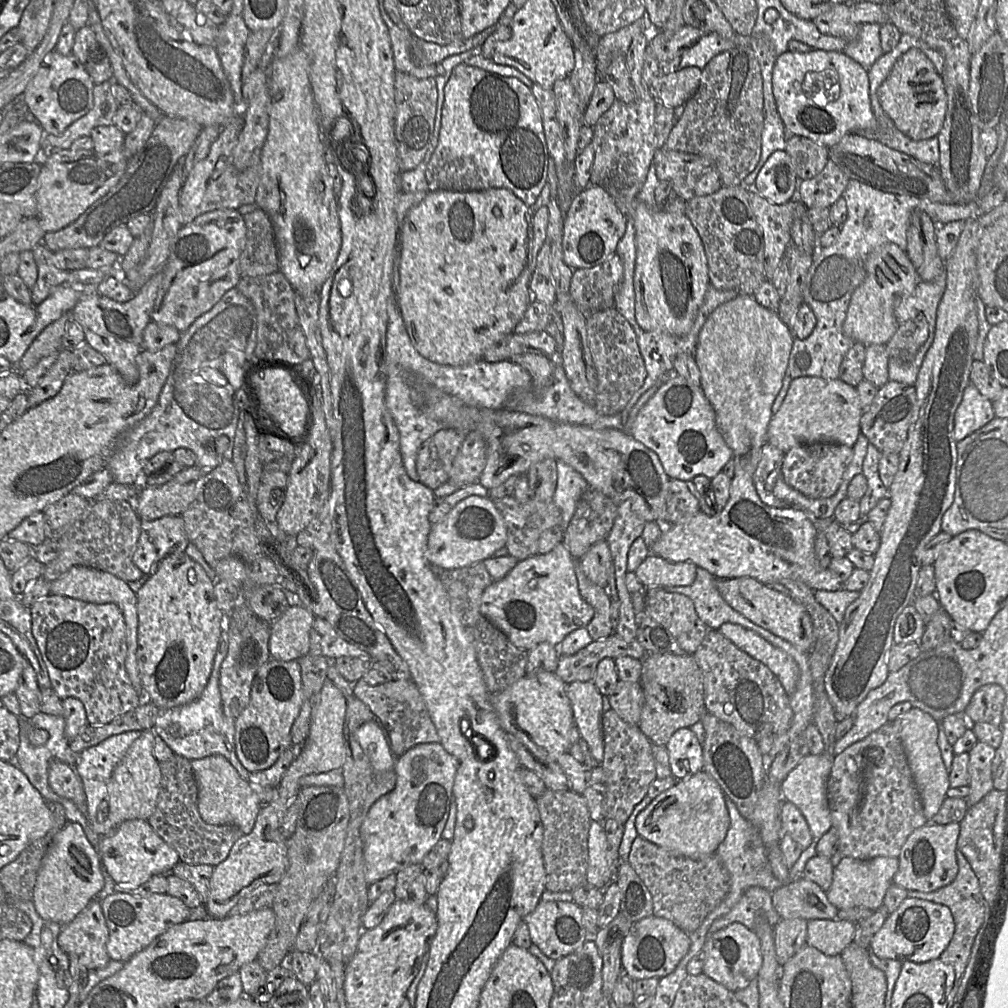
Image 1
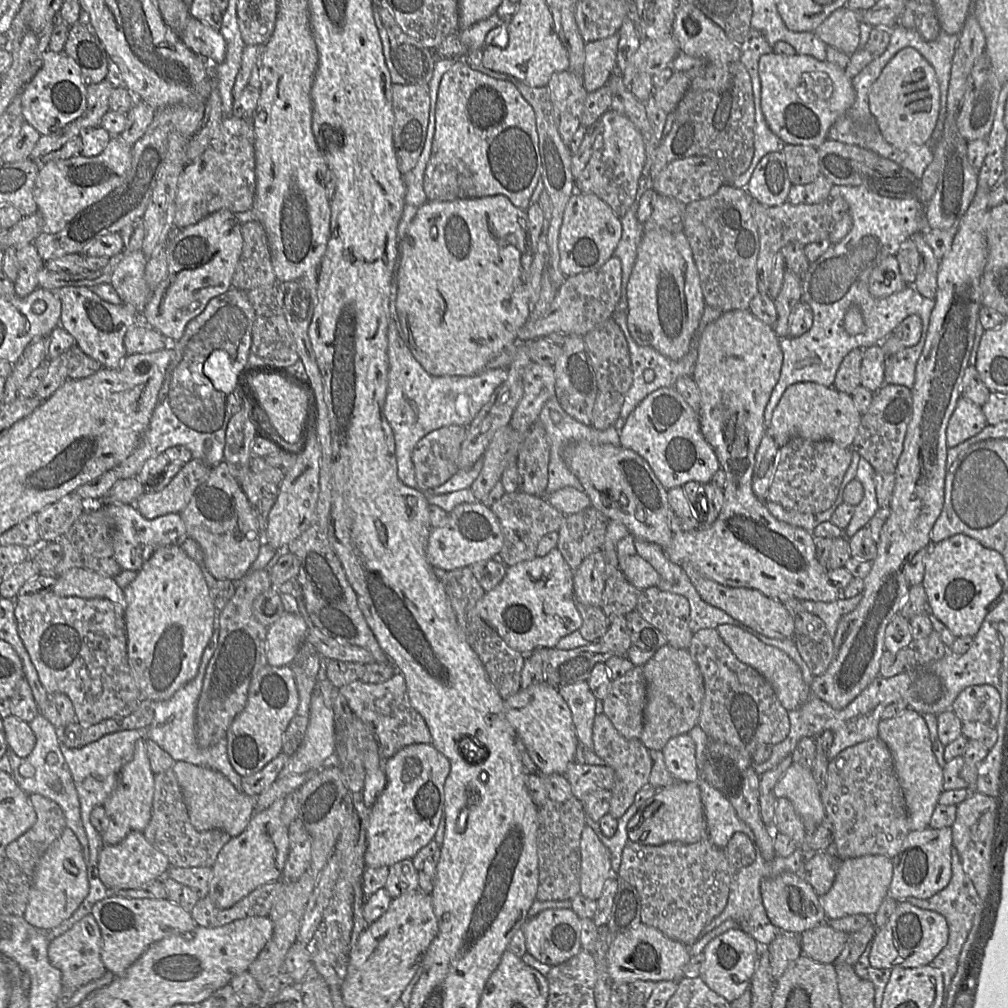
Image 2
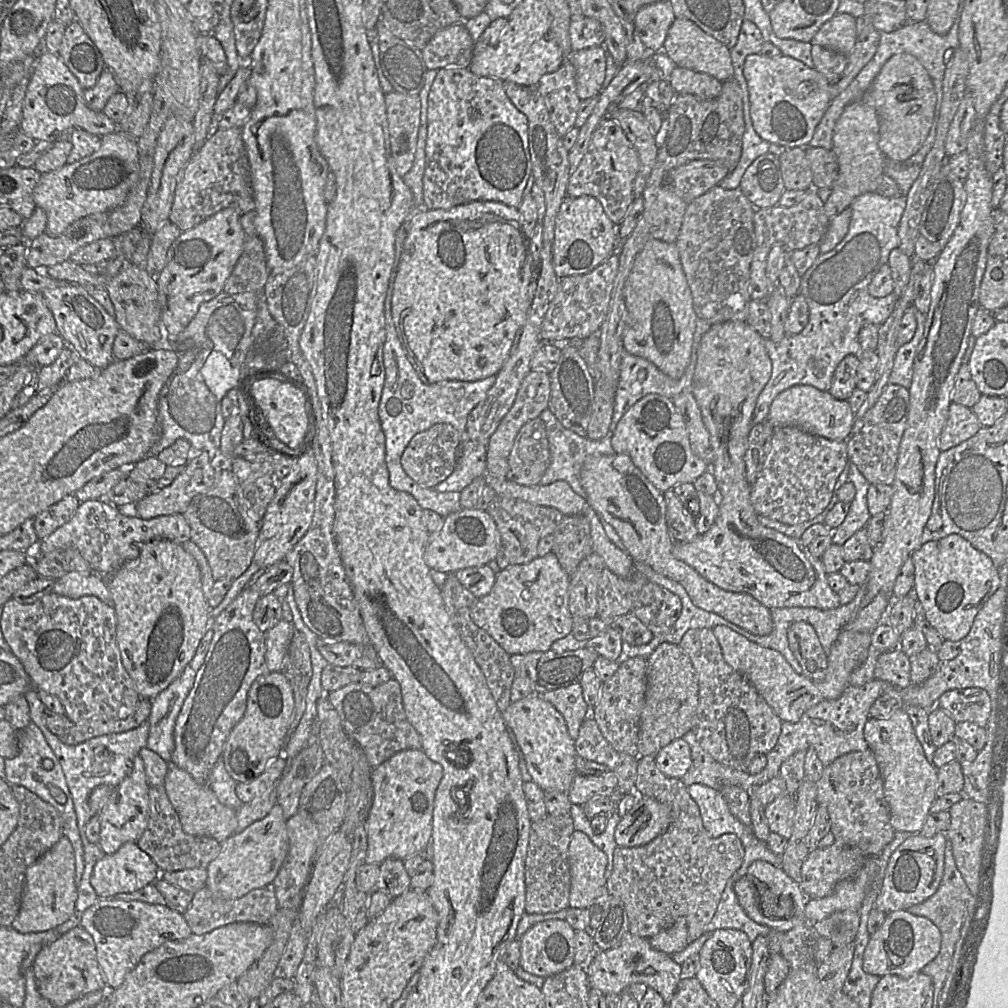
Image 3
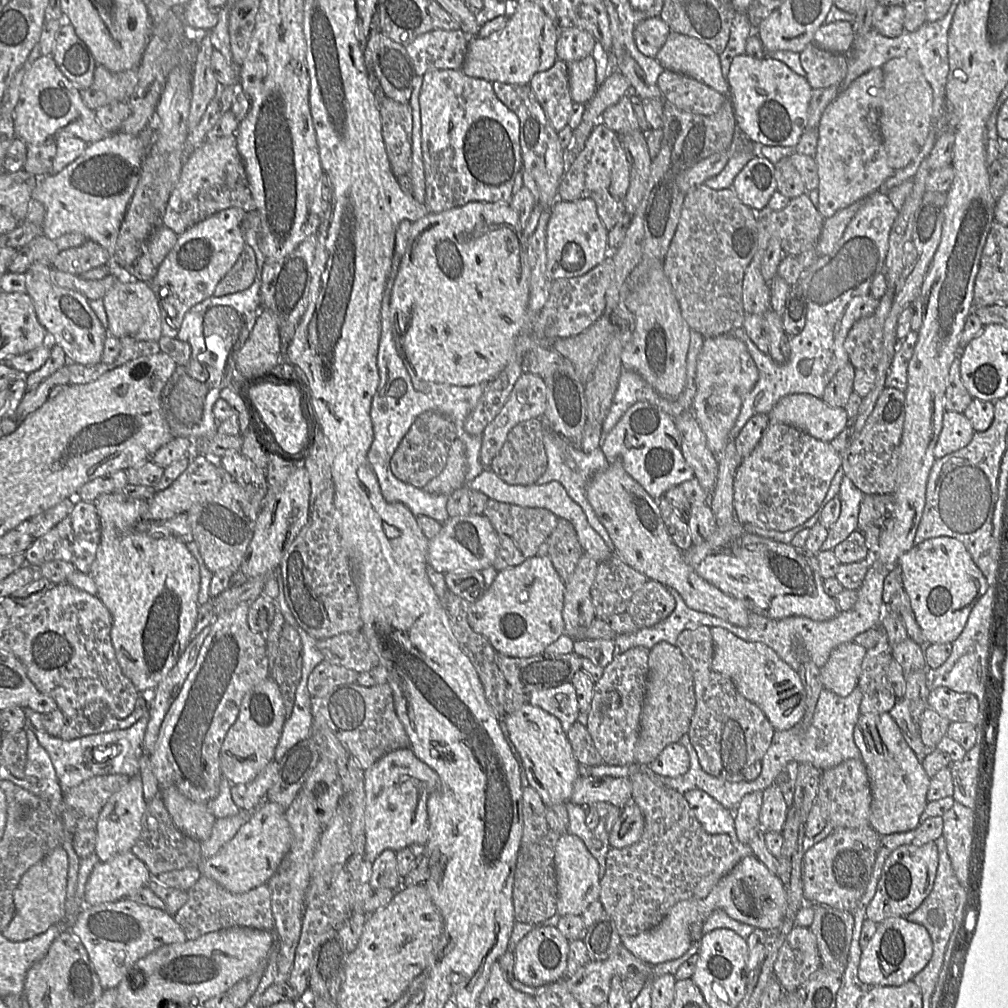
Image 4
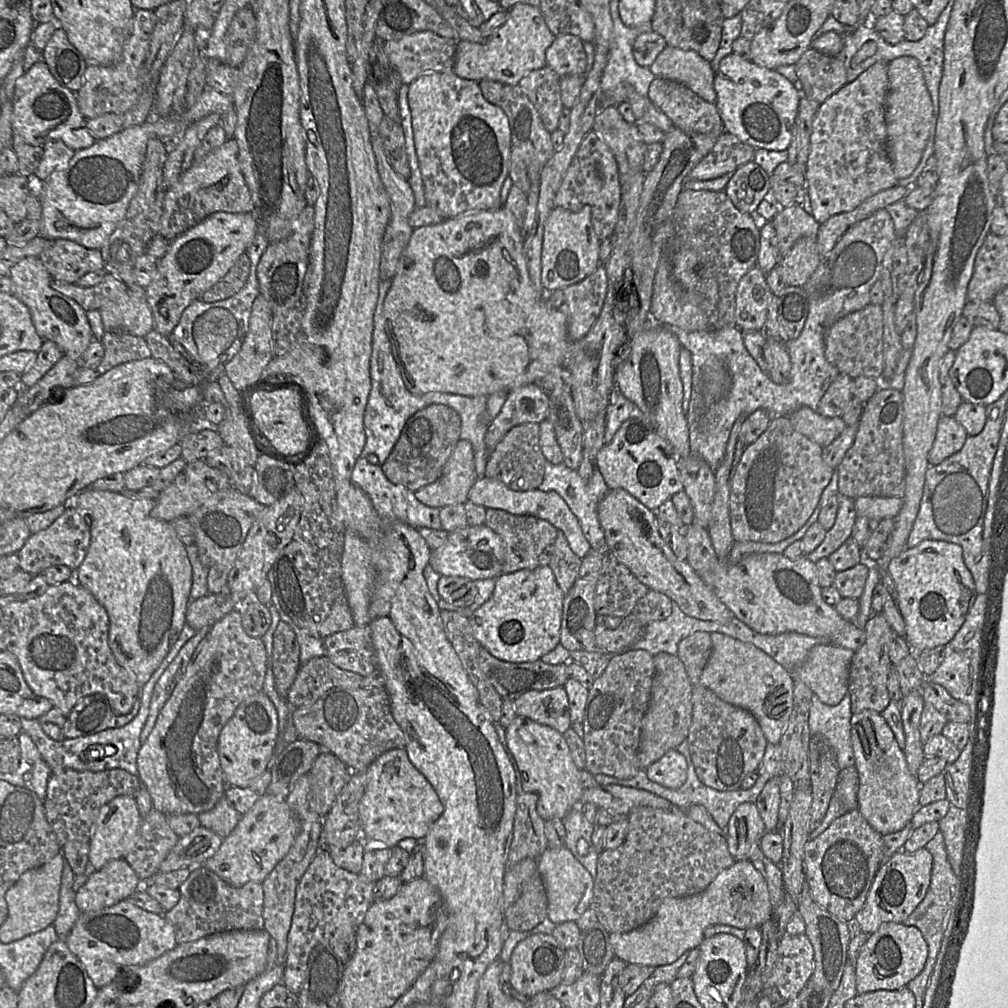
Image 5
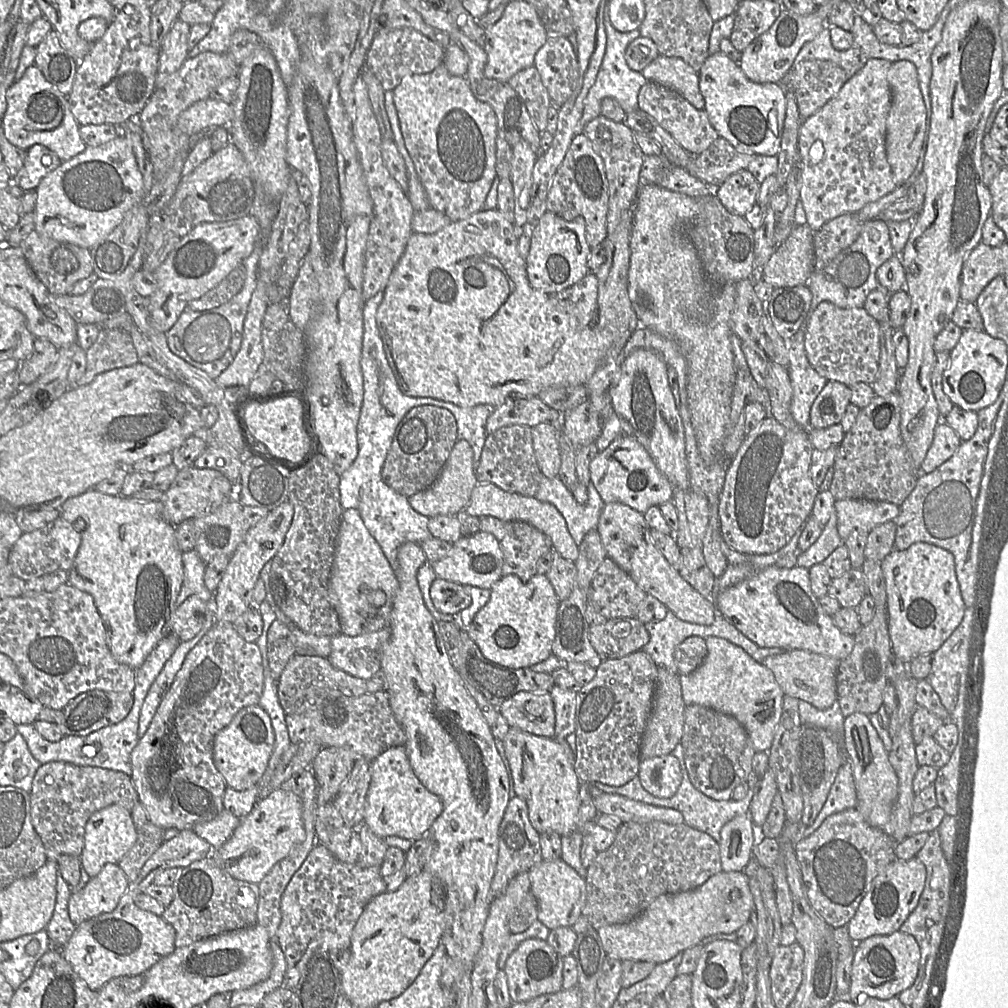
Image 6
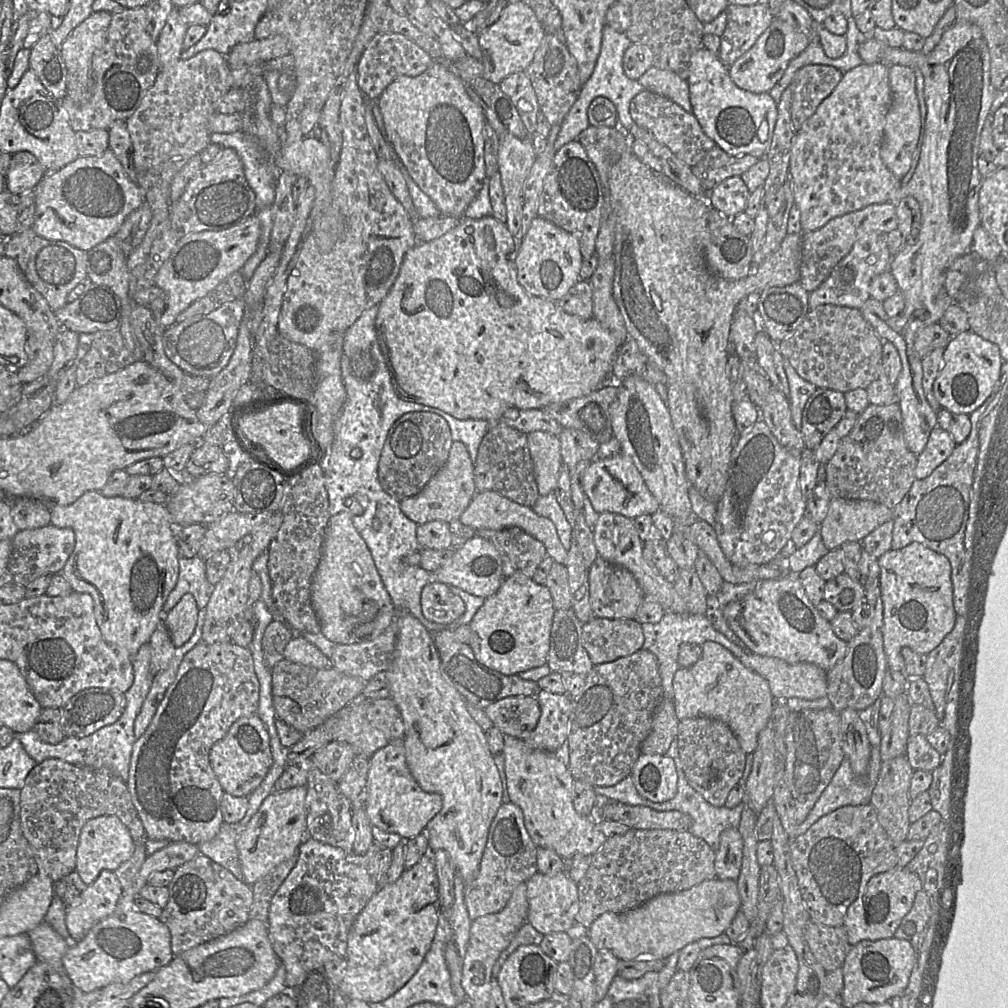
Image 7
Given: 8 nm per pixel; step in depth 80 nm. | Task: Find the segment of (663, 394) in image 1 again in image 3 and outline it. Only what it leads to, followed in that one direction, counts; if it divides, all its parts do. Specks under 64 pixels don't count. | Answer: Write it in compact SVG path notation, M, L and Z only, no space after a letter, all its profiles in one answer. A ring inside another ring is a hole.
M652 393L636 402L611 433L611 446L615 453L627 454L645 477L663 493L678 484L693 483L710 469L693 452L686 424L674 405L673 397Z

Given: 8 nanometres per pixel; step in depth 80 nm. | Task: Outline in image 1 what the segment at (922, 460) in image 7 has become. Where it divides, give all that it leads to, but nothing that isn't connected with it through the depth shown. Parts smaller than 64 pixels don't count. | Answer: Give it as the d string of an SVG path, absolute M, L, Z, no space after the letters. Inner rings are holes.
M969 383L954 417L954 438L962 441L996 418L993 401L987 399Z

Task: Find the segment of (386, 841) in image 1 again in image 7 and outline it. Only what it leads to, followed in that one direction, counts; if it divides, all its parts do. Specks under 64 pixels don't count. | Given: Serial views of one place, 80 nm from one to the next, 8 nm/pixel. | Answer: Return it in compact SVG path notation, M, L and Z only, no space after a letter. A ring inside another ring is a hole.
M404 737L387 744L371 755L365 812L372 826L396 833L403 840L407 840L424 833L427 823L440 811L441 807L441 795L425 792L412 776L406 761Z

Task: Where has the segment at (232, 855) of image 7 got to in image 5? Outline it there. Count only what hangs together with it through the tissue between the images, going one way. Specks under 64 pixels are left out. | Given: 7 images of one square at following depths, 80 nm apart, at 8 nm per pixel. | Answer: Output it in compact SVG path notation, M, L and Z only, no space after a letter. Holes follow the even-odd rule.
M225 795L212 809L198 814L200 826L215 832L222 838L226 838L231 833L241 816Z

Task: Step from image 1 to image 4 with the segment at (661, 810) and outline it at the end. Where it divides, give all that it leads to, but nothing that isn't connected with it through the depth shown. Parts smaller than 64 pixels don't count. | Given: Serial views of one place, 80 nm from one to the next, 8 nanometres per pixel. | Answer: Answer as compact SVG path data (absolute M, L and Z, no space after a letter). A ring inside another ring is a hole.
M634 803L627 804L610 832L610 846L621 849L635 844L641 838L644 826L645 819L639 807Z

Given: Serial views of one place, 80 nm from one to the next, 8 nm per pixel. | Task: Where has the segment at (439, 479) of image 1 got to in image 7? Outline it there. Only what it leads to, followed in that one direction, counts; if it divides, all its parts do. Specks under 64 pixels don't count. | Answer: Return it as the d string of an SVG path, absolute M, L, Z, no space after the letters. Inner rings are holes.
M430 411L402 415L387 434L378 464L378 479L384 491L398 501L418 494L447 461L452 442L450 427L441 415Z

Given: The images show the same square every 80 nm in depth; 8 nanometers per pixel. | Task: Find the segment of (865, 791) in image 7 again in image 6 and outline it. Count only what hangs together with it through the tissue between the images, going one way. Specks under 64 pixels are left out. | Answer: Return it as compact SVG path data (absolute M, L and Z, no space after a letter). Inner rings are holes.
M844 762L831 786L827 800L813 824L804 830L804 837L812 834L830 815L857 806L856 787L850 763Z

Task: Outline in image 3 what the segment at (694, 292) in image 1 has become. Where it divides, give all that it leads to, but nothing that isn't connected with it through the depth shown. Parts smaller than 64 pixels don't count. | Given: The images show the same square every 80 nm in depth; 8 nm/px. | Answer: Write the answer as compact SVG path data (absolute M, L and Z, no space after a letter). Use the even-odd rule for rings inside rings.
M646 242L625 282L625 305L624 351L649 360L672 378L680 378L691 359L697 315L675 242Z

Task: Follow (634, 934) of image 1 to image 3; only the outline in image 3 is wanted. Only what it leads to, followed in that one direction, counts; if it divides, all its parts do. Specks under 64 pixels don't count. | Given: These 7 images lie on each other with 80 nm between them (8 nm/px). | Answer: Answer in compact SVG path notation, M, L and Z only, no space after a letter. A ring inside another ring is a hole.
M630 932L624 934L616 947L597 953L586 964L590 989L598 990L604 995L620 994L632 984L644 983L656 990L666 1003L672 999L681 980L681 970L681 964L675 962L672 955L653 949L649 939Z

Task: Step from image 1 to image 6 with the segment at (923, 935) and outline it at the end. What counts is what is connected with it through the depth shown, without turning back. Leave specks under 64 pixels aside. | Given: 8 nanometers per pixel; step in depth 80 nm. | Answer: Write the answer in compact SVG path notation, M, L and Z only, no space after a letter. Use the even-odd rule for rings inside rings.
M898 930L888 935L871 936L855 944L848 991L850 1001L860 1004L866 997L890 999L914 983L919 971L921 951L912 935Z

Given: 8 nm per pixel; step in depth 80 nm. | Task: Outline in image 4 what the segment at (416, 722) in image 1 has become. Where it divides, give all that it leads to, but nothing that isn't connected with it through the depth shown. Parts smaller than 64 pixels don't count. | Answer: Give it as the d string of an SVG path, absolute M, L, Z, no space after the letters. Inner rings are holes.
M357 683L338 686L323 697L312 698L311 713L316 723L329 727L364 771L384 755L410 748L409 737L397 717L388 683L371 687Z

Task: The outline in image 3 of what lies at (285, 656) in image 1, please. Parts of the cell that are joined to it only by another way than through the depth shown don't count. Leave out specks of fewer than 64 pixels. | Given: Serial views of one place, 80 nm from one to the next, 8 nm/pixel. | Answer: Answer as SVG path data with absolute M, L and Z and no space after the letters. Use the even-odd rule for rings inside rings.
M284 619L265 632L265 660L270 672L280 671L294 632L293 623Z

